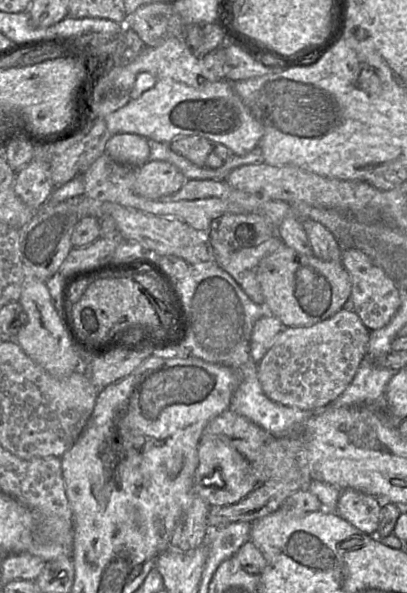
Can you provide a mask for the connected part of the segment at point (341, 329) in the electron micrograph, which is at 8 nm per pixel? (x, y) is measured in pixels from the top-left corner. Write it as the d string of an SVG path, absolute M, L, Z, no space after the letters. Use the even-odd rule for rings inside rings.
M343 309L312 326L284 327L258 363L258 378L263 392L274 402L301 410L314 410L327 406L343 393L353 380L367 352L369 334L370 330L354 311Z

